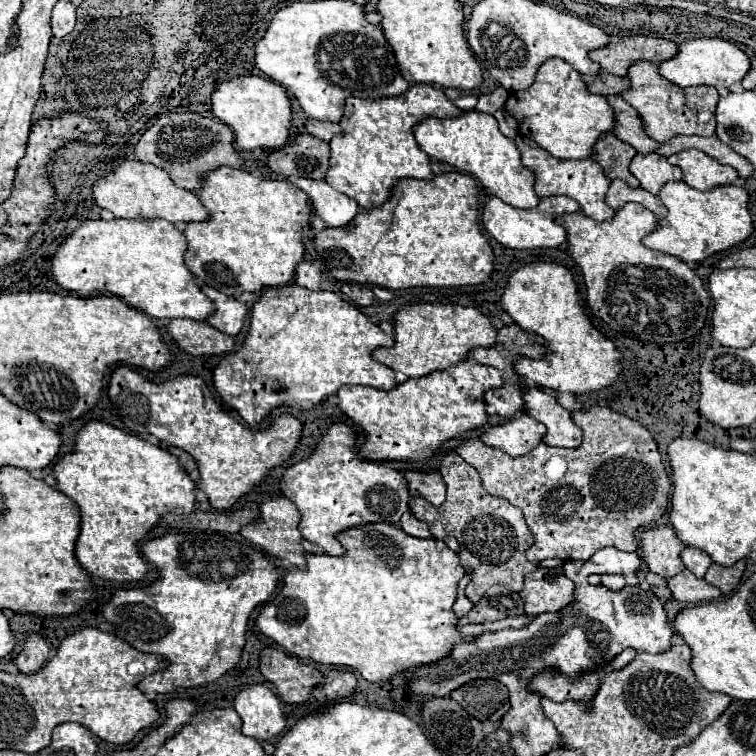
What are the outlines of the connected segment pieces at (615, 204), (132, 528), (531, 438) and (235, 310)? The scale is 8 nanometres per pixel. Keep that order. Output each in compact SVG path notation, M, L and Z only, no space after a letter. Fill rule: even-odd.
M613 180L605 200L613 210L623 208L627 202L637 202L637 204L645 206L647 210L651 210L659 220L667 216L667 208L663 206L659 196L655 196L643 188L631 188L625 180Z
M87 422L77 434L75 452L63 456L55 468L57 488L81 510L81 534L75 554L81 566L97 578L115 582L141 582L149 564L141 554L141 540L163 514L195 512L197 482L179 466L177 458L105 422Z
M525 414L521 418L513 418L507 424L491 426L481 440L487 446L499 448L509 456L525 456L539 442L543 442L543 436L545 436L545 426Z
M203 286L201 290L217 306L215 314L207 320L207 324L211 324L213 328L217 328L217 330L221 330L221 332L225 332L229 336L237 336L243 330L245 320L247 320L247 312L249 312L247 304L243 304L243 302L239 302L235 298L229 298L229 296L217 292L211 286Z

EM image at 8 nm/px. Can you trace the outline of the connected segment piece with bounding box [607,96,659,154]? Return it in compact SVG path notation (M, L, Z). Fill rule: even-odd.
M607 96L607 102L617 116L617 126L613 130L615 136L619 136L623 142L629 142L639 154L651 154L659 148L659 144L647 136L643 122L631 104L627 104L621 96Z

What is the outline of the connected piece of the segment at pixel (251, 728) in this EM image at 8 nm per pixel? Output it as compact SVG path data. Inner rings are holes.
M255 684L239 692L235 698L235 710L243 720L241 732L245 736L271 740L287 728L281 702L265 684Z

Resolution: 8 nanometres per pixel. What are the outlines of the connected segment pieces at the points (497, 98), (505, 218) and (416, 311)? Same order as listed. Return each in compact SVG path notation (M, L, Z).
M497 88L493 94L487 94L487 96L479 96L479 102L475 106L477 112L485 112L485 114L493 114L495 110L499 110L505 100L507 100L509 92L505 88Z
M549 196L543 198L537 208L531 210L517 210L509 204L505 204L499 198L489 198L483 208L483 224L487 232L505 248L513 250L537 250L537 248L559 248L567 242L567 232L561 228L555 218L565 212L579 212L579 206L569 196Z
M411 304L395 314L395 346L377 348L373 358L409 378L423 378L467 360L473 348L493 348L495 342L495 326L475 308L455 304Z

